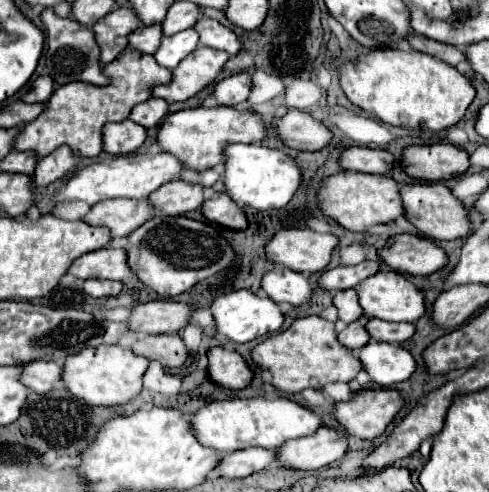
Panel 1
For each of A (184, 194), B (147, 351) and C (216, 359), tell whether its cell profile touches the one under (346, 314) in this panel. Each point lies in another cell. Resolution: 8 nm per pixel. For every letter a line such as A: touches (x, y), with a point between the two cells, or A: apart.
A: apart
B: apart
C: apart

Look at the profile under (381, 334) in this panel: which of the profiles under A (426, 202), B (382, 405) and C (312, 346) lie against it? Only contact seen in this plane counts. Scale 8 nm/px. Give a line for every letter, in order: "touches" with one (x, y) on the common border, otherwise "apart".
A: apart
B: apart
C: apart

